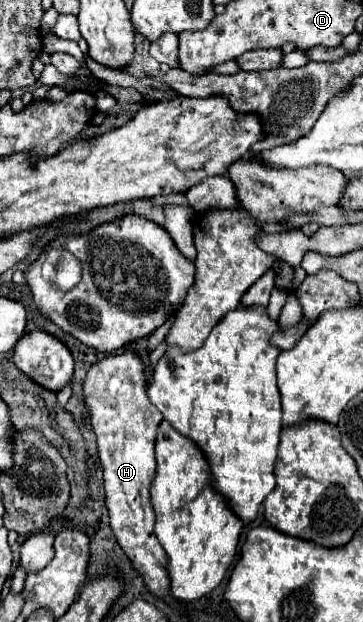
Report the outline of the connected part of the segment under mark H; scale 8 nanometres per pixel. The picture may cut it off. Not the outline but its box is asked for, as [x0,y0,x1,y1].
[83,351,177,603]

